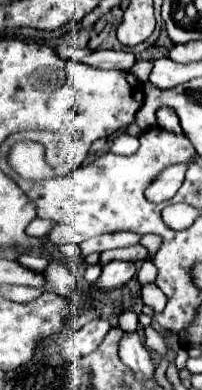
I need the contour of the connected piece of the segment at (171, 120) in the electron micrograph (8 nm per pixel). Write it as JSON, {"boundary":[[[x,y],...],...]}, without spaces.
{"boundary":[[[162,107],[158,109],[156,117],[160,128],[166,128],[166,130],[176,132],[176,134],[180,134],[180,132],[182,132],[179,118],[172,108]]]}

